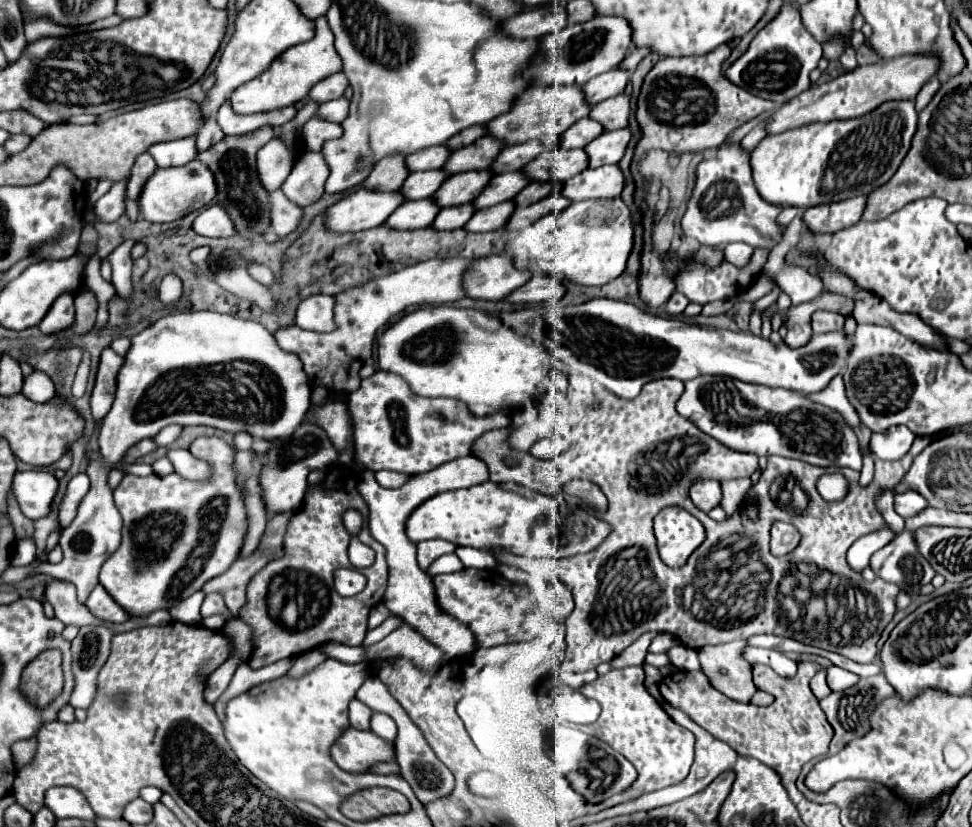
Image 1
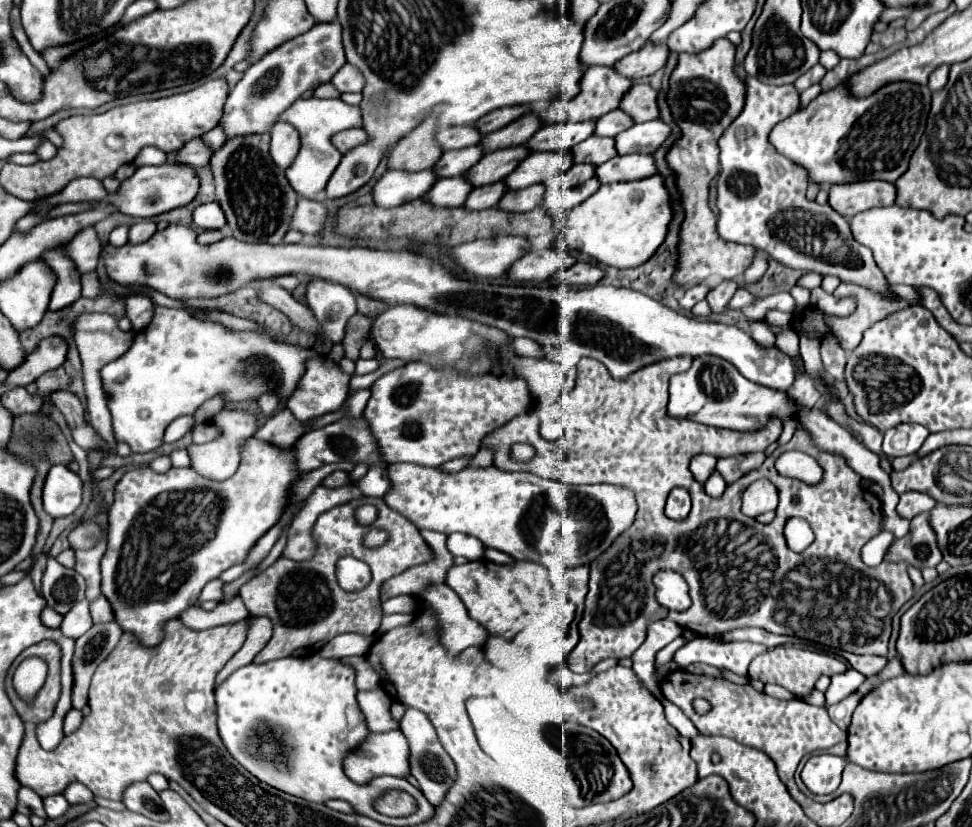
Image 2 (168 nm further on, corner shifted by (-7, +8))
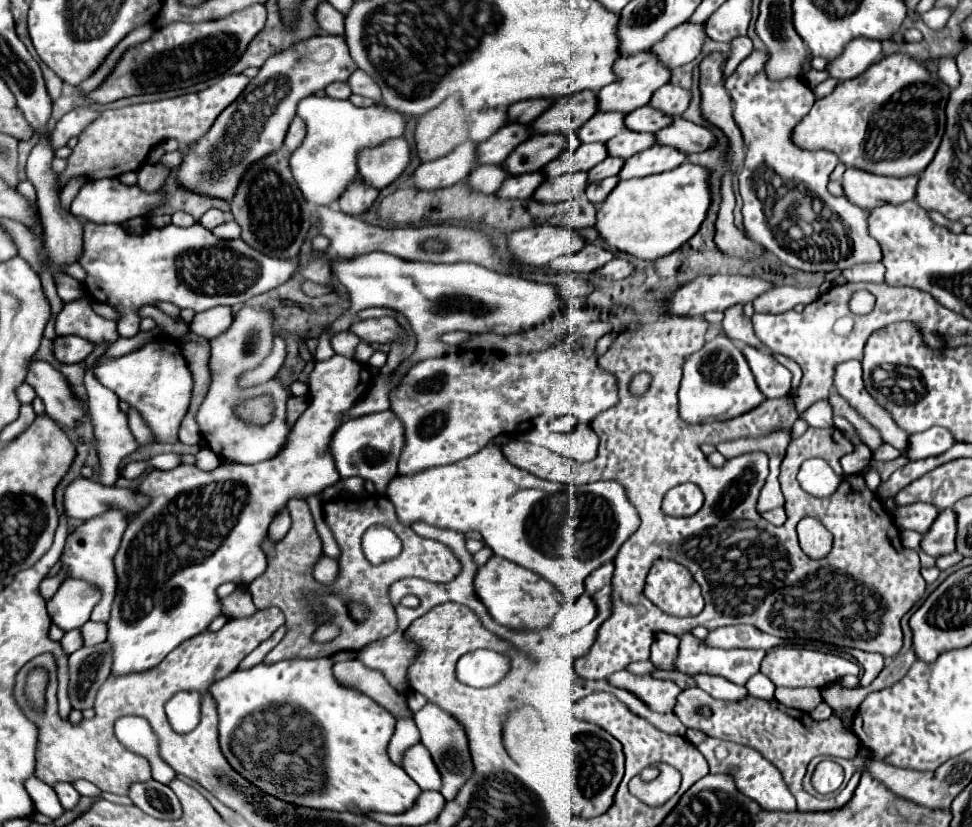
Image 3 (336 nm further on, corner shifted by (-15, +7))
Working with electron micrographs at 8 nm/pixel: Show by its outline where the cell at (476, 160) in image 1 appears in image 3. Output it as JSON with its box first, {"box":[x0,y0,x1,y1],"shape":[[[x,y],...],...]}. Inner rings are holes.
{"box":[528,91,596,135],"shape":[[[584,91],[556,99],[536,121],[528,125],[532,135],[578,131],[596,113],[596,93]]]}

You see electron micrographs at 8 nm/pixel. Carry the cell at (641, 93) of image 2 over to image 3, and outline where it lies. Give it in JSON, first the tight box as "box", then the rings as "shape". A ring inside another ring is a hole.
{"box":[648,83,690,117],"shape":[[[668,83],[652,95],[652,101],[648,105],[662,111],[668,117],[680,117],[686,111],[688,103],[690,103],[690,91]]]}

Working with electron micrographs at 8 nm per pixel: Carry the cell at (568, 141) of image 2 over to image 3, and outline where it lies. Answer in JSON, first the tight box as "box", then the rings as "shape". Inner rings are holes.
{"box":[578,111,624,143],"shape":[[[608,111],[608,113],[596,113],[592,121],[586,121],[578,129],[578,137],[582,143],[606,143],[614,135],[622,133],[624,129],[624,113]]]}

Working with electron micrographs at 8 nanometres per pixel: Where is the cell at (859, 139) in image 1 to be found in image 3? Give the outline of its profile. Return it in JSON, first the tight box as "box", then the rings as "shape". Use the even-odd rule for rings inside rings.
{"box":[792,55,950,177],"shape":[[[888,55],[878,63],[870,65],[860,77],[840,81],[836,89],[818,99],[812,111],[792,129],[794,145],[800,149],[832,149],[838,155],[838,161],[846,167],[862,169],[876,175],[888,177],[910,177],[918,175],[932,161],[942,133],[944,133],[944,107],[948,101],[950,87],[946,87],[934,73],[930,73],[920,61],[910,59],[908,55]]]}

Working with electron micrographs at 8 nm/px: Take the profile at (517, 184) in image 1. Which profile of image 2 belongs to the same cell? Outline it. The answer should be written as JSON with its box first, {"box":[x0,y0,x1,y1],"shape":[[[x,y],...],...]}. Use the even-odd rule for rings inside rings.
{"box":[504,150,574,190],"shape":[[[570,150],[560,152],[532,152],[518,168],[504,180],[510,190],[528,188],[532,184],[544,182],[550,176],[564,174],[574,164],[574,156]]]}

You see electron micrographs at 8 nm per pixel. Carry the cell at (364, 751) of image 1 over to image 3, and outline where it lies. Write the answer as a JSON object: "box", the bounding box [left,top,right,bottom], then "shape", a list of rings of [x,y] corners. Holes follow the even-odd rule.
{"box":[400,743,440,789],"shape":[[[416,743],[412,749],[406,749],[400,767],[418,783],[420,789],[440,789],[440,773],[424,745]]]}

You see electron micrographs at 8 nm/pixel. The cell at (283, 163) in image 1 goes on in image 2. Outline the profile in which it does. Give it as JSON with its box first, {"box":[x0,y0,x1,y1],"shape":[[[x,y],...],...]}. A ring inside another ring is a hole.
{"box":[270,122,300,170],"shape":[[[276,122],[270,134],[272,134],[272,142],[270,142],[272,160],[276,160],[276,166],[284,170],[296,158],[296,152],[300,148],[298,132],[288,122]]]}

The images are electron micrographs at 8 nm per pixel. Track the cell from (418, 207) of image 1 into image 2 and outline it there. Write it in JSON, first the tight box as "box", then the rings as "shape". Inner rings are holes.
{"box":[426,176,472,208],"shape":[[[464,176],[440,178],[426,194],[426,200],[436,206],[454,208],[454,206],[464,206],[470,192],[472,192],[472,184]]]}

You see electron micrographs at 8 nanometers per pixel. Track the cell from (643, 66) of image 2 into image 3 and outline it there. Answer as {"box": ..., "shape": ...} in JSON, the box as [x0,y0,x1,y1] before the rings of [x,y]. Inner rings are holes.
{"box":[652,23,706,69],"shape":[[[684,23],[680,27],[672,29],[662,41],[658,41],[652,47],[652,53],[656,53],[656,57],[660,57],[660,61],[664,61],[664,65],[674,69],[674,67],[686,65],[692,59],[696,59],[702,51],[704,41],[706,41],[706,37],[704,37],[702,25]]]}

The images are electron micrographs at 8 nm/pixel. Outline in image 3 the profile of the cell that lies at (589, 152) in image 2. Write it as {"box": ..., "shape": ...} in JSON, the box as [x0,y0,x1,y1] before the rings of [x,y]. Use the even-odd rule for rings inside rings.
{"box":[608,131,654,159],"shape":[[[624,131],[616,137],[612,137],[612,141],[608,141],[608,155],[610,157],[620,157],[620,159],[628,159],[648,147],[654,145],[654,135],[652,133],[632,133],[632,131]]]}

